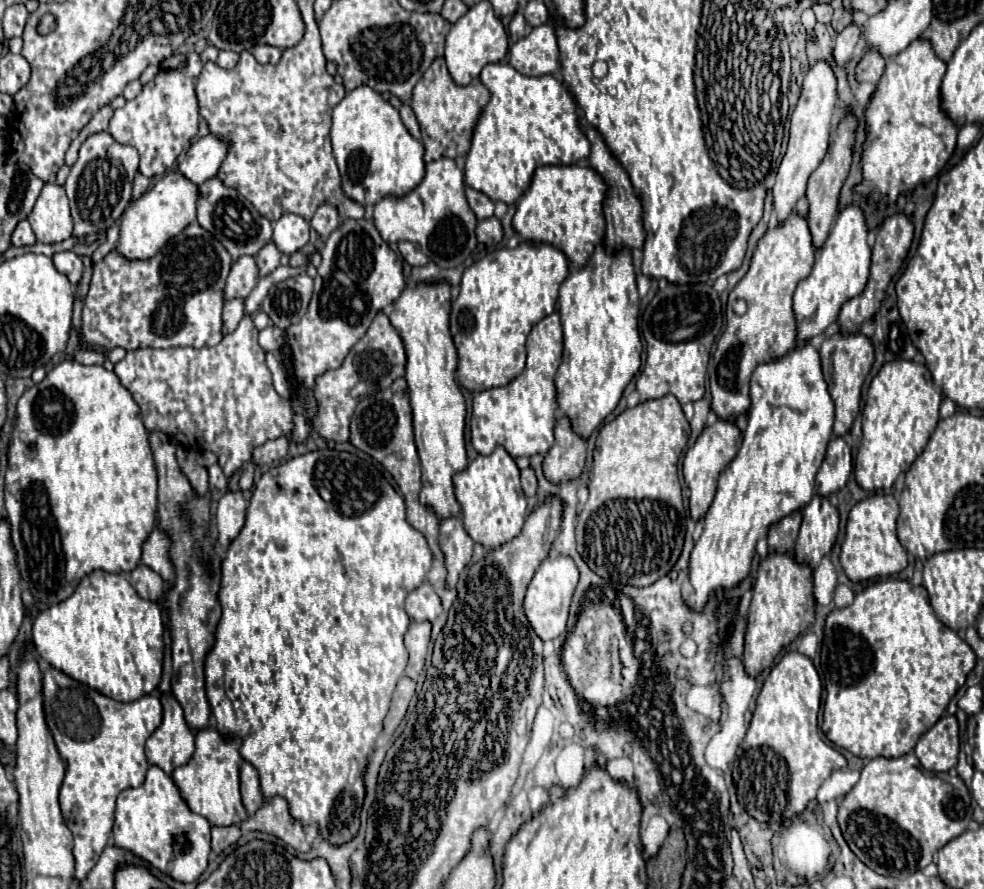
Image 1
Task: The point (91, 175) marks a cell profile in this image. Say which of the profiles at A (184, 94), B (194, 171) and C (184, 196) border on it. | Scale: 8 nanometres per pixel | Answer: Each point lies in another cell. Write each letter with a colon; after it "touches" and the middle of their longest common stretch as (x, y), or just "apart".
A: touches (127, 145)
B: apart
C: touches (124, 211)

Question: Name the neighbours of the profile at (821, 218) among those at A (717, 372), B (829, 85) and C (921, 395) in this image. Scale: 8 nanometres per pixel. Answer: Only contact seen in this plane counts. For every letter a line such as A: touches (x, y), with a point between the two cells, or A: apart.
A: touches (811, 235)
B: touches (821, 160)
C: apart

